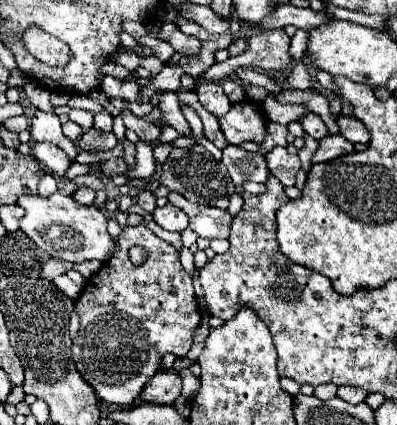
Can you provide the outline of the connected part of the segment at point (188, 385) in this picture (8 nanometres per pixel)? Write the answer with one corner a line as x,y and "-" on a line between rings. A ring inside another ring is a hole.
182,369
178,375
182,377
182,397
186,397
188,401
194,399
200,389
200,379
194,377
190,369

